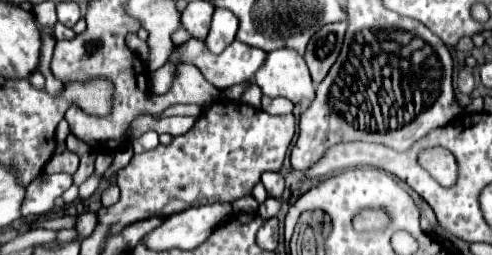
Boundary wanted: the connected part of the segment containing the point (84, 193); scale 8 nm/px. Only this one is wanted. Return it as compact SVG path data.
M91 175L91 177L79 187L79 199L89 199L89 197L95 193L97 185L99 185L99 177Z

